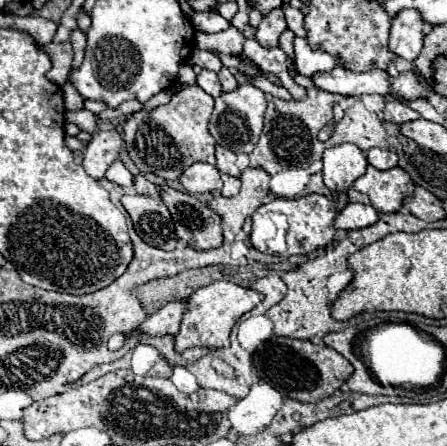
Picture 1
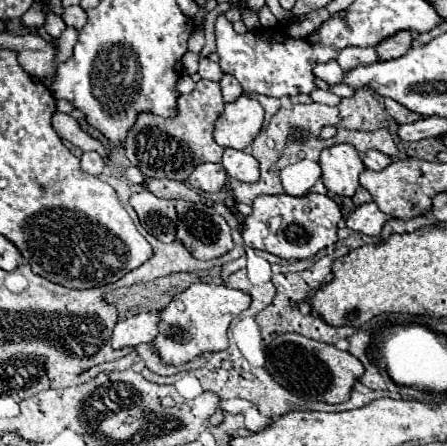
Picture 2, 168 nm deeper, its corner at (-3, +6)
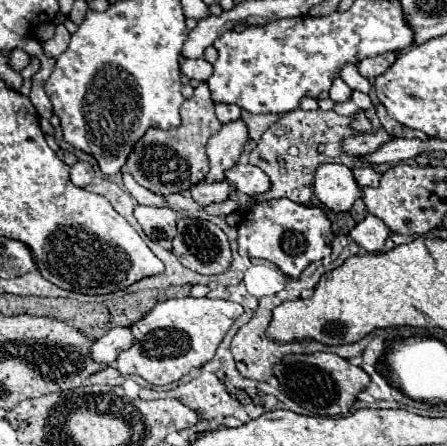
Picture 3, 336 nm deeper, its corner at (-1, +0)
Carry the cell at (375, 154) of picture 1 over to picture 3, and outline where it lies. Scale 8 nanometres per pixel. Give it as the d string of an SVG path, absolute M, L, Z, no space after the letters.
M371 165L357 167L357 169L353 169L353 173L355 173L355 179L357 179L359 187L367 187L367 185L377 187L377 183L379 183L379 179L381 179L381 175L379 175Z

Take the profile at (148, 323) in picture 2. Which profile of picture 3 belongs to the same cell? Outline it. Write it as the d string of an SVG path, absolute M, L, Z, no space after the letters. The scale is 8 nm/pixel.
M115 327L95 341L95 345L91 347L91 353L93 353L93 359L97 359L99 363L111 365L119 357L119 353L127 351L133 343L135 339L129 327Z

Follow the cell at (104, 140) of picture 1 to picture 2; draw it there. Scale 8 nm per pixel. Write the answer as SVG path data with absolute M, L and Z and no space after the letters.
M89 151L89 153L81 155L81 169L85 173L89 173L89 175L101 175L103 167L105 167L105 163L103 163L103 157L99 153Z

